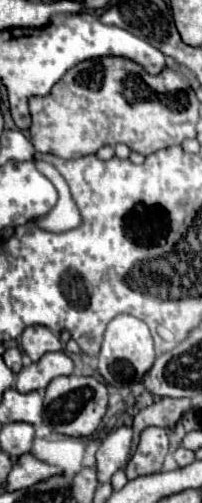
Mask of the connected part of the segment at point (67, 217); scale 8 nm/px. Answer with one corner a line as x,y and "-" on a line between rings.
51,167
51,181
53,181
53,185
57,185
57,189
61,189
59,201
51,209
51,213
47,213
47,217
35,219
35,225
45,229
45,231
53,231
53,233
63,233
63,231
79,227
81,225
81,213
71,199
69,185
65,183
65,179
61,177
61,173
55,167

